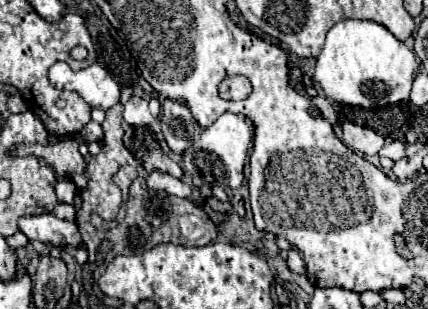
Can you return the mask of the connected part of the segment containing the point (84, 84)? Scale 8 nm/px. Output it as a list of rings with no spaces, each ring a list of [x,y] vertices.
[[[56,63],[50,69],[50,83],[56,89],[78,91],[92,109],[106,111],[108,107],[112,107],[120,101],[120,85],[98,63],[94,63],[82,71],[72,71],[64,63]]]

